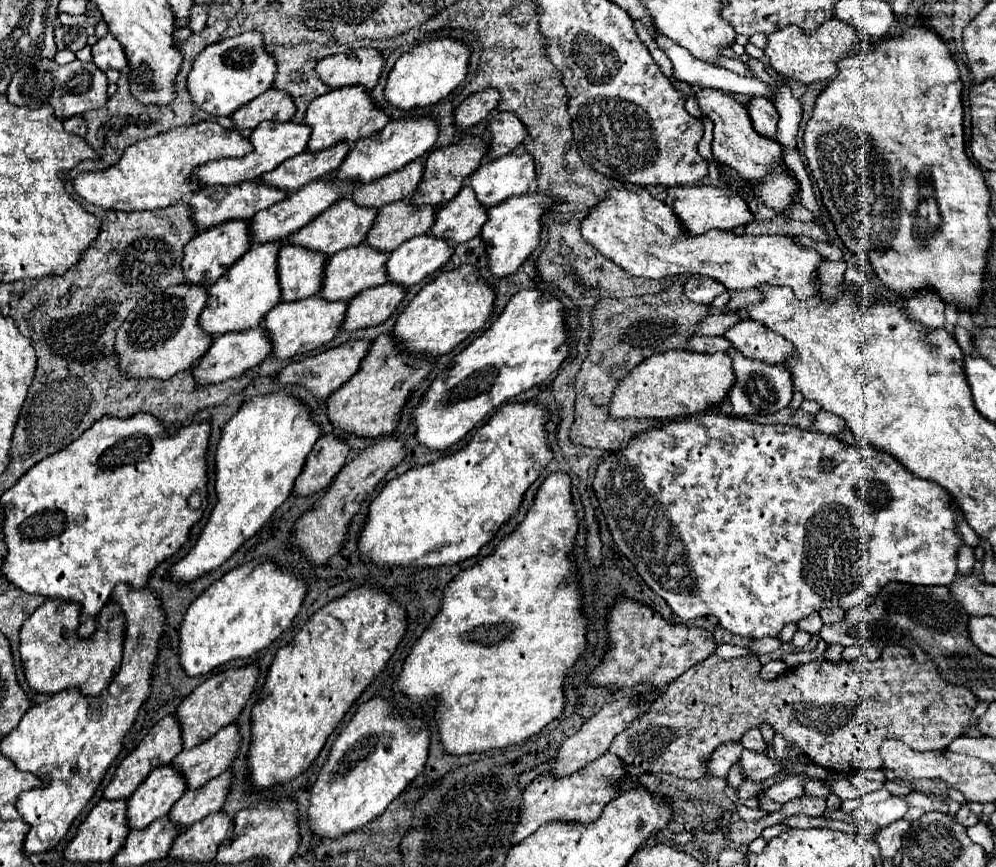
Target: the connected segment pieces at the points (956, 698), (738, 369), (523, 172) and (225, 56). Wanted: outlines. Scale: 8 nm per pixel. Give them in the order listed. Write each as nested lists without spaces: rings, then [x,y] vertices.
[[[899,645],[885,647],[875,661],[815,661],[793,667],[773,681],[763,681],[759,669],[761,663],[753,653],[737,659],[719,659],[715,653],[709,655],[675,679],[645,715],[613,739],[609,749],[627,765],[635,765],[647,773],[669,773],[694,780],[707,769],[707,761],[717,747],[729,741],[741,741],[749,727],[767,723],[775,733],[781,733],[785,741],[795,743],[815,765],[833,773],[845,773],[845,765],[853,771],[881,767],[879,747],[885,739],[899,739],[915,751],[947,749],[953,739],[965,733],[973,707],[979,703],[965,687],[947,683],[933,663],[917,663],[911,659],[911,653]]]
[[[731,349],[727,353],[733,359],[733,367],[735,367],[735,375],[737,375],[735,385],[729,391],[733,415],[769,415],[769,413],[777,413],[777,411],[785,409],[789,405],[791,395],[793,395],[793,381],[791,381],[791,375],[787,375],[787,371],[783,371],[783,367],[765,365],[765,363],[747,359],[735,349]]]
[[[509,153],[501,159],[487,161],[469,177],[469,183],[477,193],[477,199],[485,207],[493,207],[495,203],[501,203],[503,199],[513,195],[525,195],[529,191],[531,181],[535,181],[535,161],[529,153]]]
[[[247,31],[231,39],[221,39],[205,47],[189,73],[189,93],[193,103],[211,115],[233,115],[239,107],[247,105],[261,93],[269,91],[277,73],[277,63],[265,51],[263,35]]]

